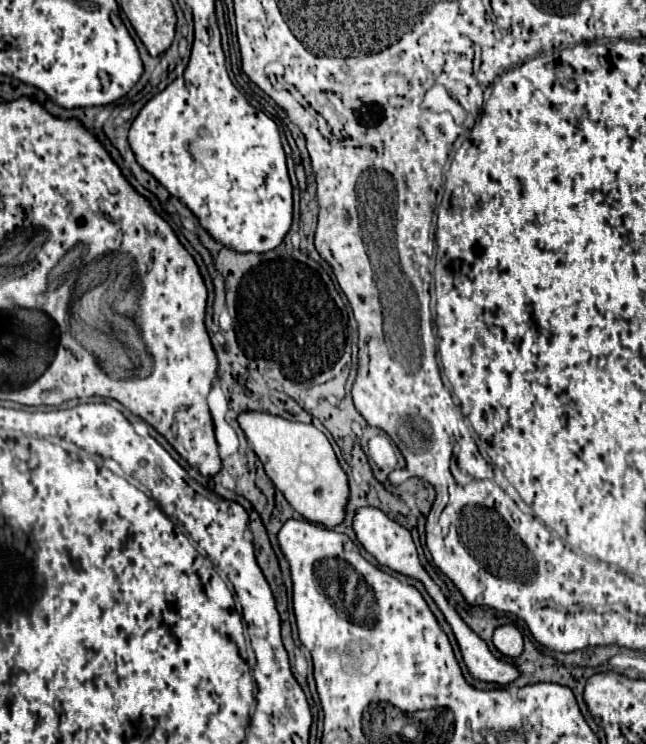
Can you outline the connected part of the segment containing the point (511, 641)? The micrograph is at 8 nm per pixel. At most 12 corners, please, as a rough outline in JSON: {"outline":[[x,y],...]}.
{"outline":[[502,626],[502,654],[522,654],[522,634],[516,626]]}

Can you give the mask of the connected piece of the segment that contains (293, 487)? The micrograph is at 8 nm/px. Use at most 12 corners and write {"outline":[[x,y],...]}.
{"outline":[[264,412],[238,422],[296,512],[346,520],[348,476],[316,426]]}

